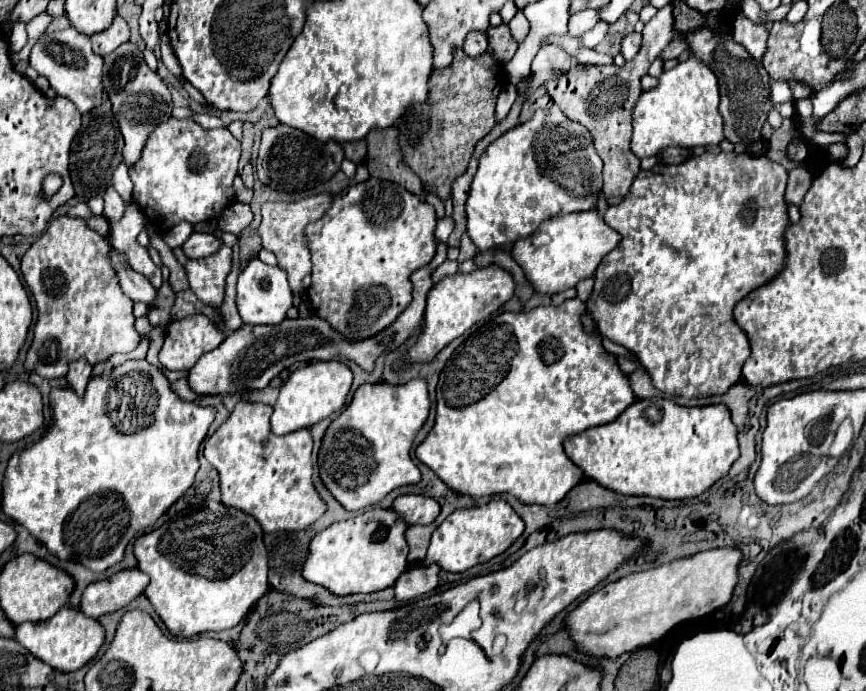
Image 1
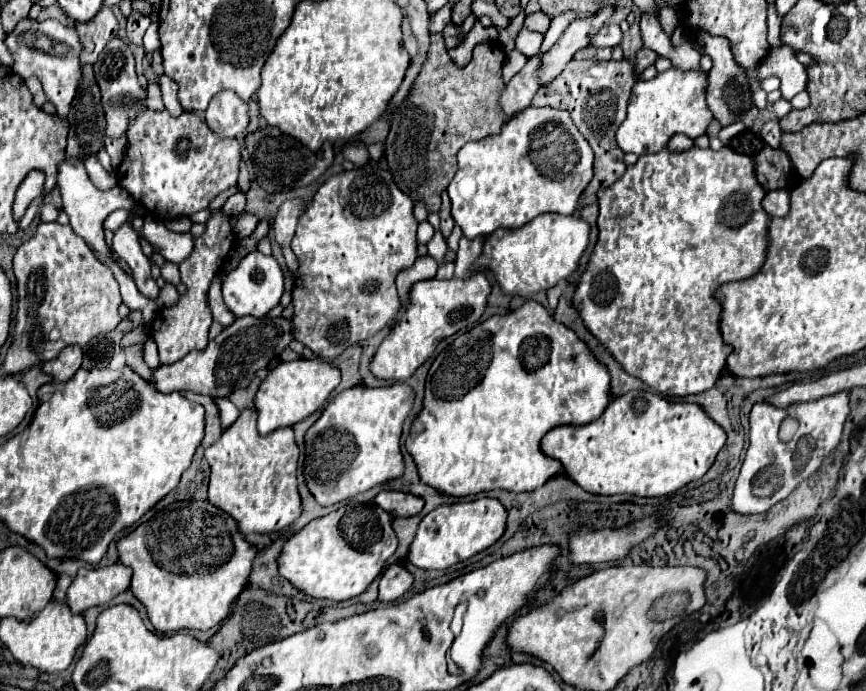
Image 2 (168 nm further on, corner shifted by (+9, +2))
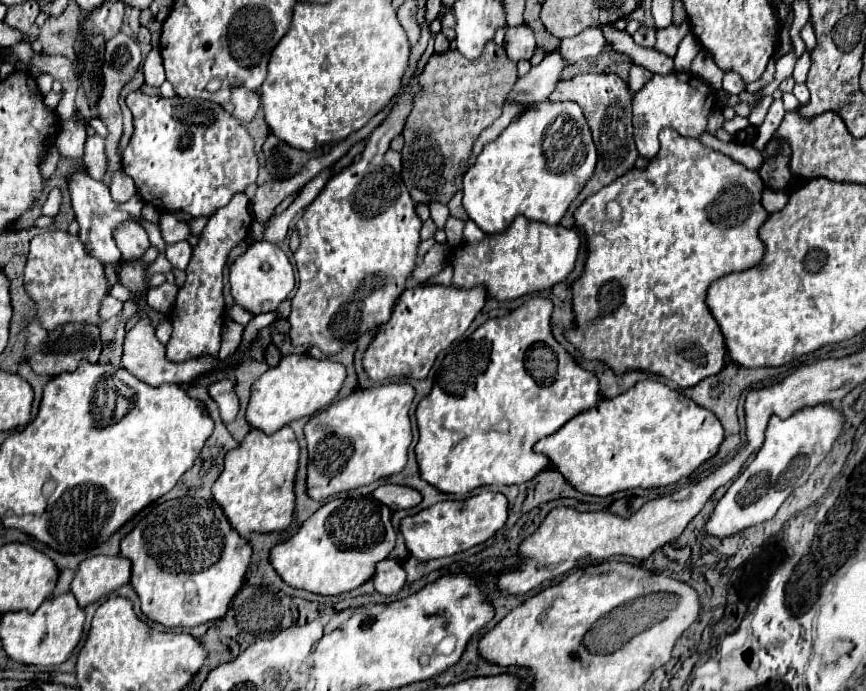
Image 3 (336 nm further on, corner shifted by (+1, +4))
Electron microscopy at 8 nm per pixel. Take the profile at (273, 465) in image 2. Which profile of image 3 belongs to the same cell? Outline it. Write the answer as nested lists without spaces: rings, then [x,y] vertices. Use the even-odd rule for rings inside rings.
[[[287,425],[273,435],[251,429],[243,443],[225,455],[225,469],[213,483],[213,499],[223,505],[231,525],[243,537],[249,533],[283,531],[293,521],[295,511],[295,475],[299,467],[299,441]]]

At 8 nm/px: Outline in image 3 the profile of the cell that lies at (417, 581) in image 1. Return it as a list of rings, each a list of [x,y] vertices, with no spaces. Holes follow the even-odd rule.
[[[383,559],[377,565],[373,581],[375,581],[377,593],[389,597],[389,595],[397,595],[403,589],[403,585],[407,581],[407,573],[405,573],[405,569],[401,567],[399,561],[395,561],[395,559]]]

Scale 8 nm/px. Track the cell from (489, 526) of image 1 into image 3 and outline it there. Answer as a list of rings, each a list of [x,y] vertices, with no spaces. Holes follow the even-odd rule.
[[[485,491],[461,501],[443,501],[435,503],[429,509],[423,509],[415,515],[409,515],[401,521],[401,533],[405,537],[409,553],[419,561],[431,561],[441,557],[451,557],[455,553],[467,551],[479,543],[485,543],[493,537],[507,521],[509,509],[503,493]]]

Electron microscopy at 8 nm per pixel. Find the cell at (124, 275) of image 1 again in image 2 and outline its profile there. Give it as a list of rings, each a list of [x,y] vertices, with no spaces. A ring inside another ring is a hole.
[[[67,157],[67,159],[63,159],[63,163],[59,165],[59,179],[57,179],[57,185],[59,185],[59,189],[61,189],[61,197],[63,197],[63,211],[67,213],[67,217],[69,217],[69,225],[73,227],[73,231],[75,231],[79,237],[83,237],[85,243],[87,243],[89,247],[97,249],[99,253],[103,253],[103,255],[107,255],[107,257],[111,257],[111,259],[115,261],[115,257],[113,257],[113,253],[111,253],[111,249],[107,247],[105,237],[103,237],[103,219],[107,217],[107,211],[115,211],[115,209],[119,208],[127,209],[133,217],[144,216],[140,211],[134,212],[134,205],[136,202],[131,199],[131,195],[127,195],[127,191],[123,191],[123,189],[117,187],[117,185],[115,185],[113,189],[109,189],[109,191],[101,191],[101,189],[97,189],[97,187],[91,183],[91,179],[87,177],[87,171],[85,171],[83,163],[81,163],[77,157]]]

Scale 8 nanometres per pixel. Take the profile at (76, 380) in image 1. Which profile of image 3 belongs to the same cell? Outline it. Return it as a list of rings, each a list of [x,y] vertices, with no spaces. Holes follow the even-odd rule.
[[[29,323],[29,337],[27,337],[27,357],[35,373],[39,375],[59,375],[63,371],[75,371],[77,365],[87,359],[89,363],[95,363],[101,353],[99,345],[99,327],[93,325],[65,325],[55,329],[53,333],[47,333],[39,327],[39,323]]]

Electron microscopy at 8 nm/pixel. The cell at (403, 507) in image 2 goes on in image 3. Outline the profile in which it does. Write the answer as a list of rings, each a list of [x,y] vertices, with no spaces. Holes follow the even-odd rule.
[[[381,485],[373,491],[373,495],[383,505],[387,505],[391,511],[411,509],[411,507],[417,507],[423,501],[423,497],[417,489],[401,487],[401,485]]]

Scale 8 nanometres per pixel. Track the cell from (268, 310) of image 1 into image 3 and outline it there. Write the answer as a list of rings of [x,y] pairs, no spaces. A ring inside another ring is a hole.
[[[263,241],[251,245],[241,257],[235,259],[229,273],[229,285],[235,303],[253,315],[259,315],[259,313],[275,311],[279,303],[287,299],[287,295],[295,287],[295,277],[293,277],[293,267],[287,255],[281,251],[281,247]]]

